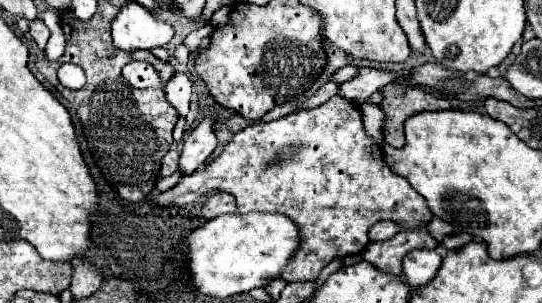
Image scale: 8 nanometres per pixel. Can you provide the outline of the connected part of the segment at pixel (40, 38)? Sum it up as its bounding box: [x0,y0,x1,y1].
[30,20,50,48]

